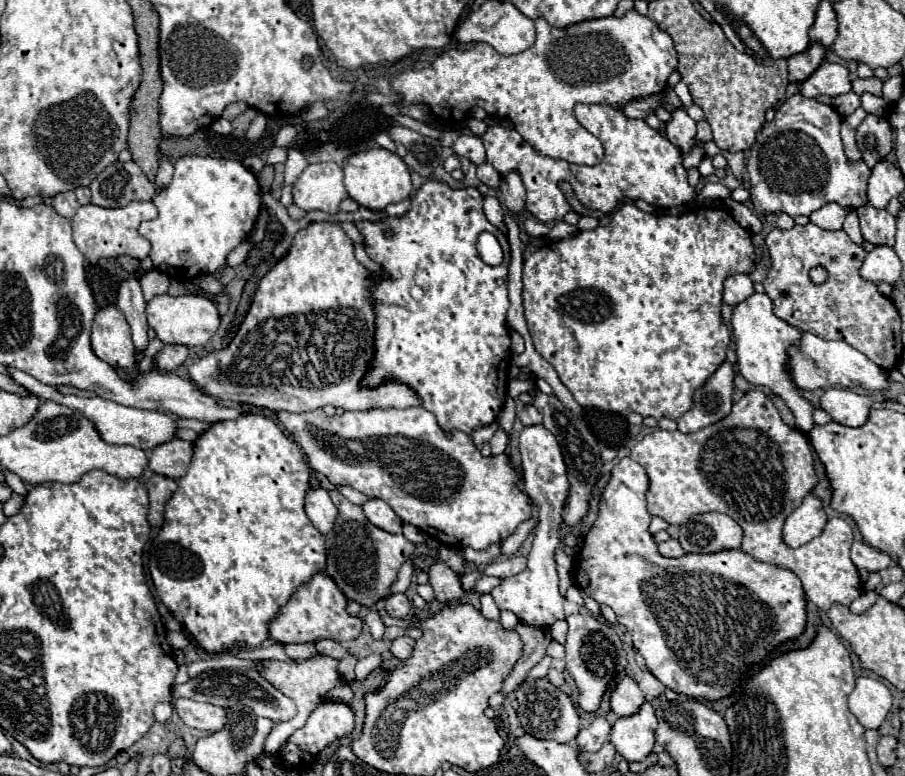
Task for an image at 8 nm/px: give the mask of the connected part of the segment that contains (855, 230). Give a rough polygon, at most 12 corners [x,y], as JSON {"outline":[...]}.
{"outline":[[846,207],[844,231],[852,241],[864,241],[854,207]]}

